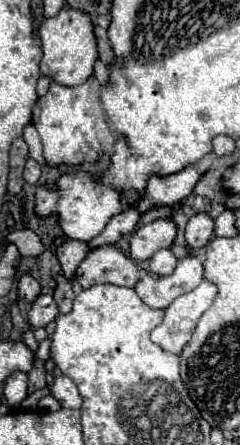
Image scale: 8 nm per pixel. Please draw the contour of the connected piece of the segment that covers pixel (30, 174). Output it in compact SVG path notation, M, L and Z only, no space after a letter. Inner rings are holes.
M27 159L27 165L25 165L25 183L29 183L29 185L35 185L37 181L39 181L39 177L41 177L41 167L33 161L33 159Z

